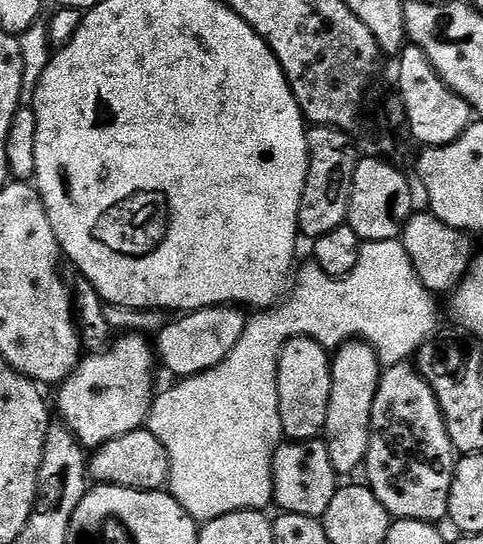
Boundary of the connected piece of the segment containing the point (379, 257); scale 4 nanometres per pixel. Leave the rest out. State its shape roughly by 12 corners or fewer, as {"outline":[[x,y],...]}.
{"outline":[[401,239],[343,276],[299,263],[232,354],[150,405],[168,491],[199,522],[269,509],[292,338],[374,347],[437,333]]}

